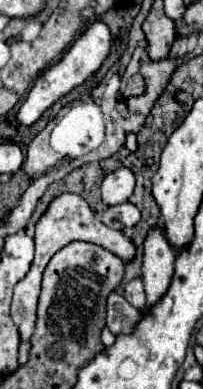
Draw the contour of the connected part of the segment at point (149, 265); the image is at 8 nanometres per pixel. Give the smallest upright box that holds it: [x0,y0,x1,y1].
[142,225,176,309]

